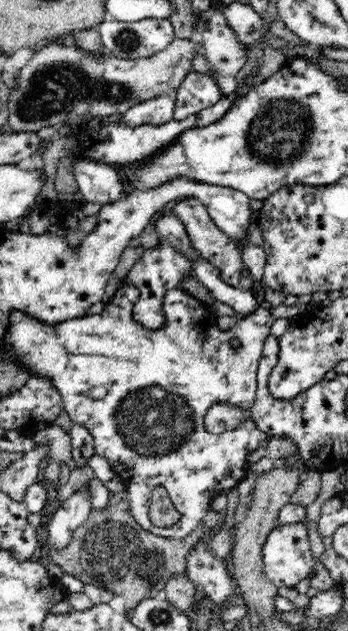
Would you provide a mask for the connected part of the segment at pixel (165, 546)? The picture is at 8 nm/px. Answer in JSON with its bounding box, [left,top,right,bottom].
[41,489,224,615]

